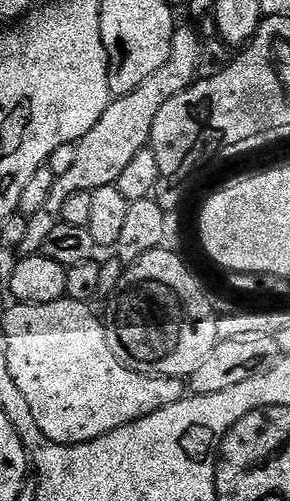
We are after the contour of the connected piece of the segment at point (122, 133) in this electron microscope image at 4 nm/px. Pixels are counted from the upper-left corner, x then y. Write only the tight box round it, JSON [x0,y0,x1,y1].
[16,26,202,256]

